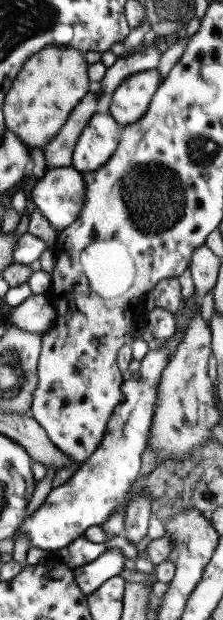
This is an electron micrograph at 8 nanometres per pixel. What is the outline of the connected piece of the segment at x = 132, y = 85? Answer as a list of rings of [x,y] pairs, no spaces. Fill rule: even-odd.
[[[155,69],[126,77],[112,92],[109,114],[121,127],[134,123],[144,115],[161,78]]]

